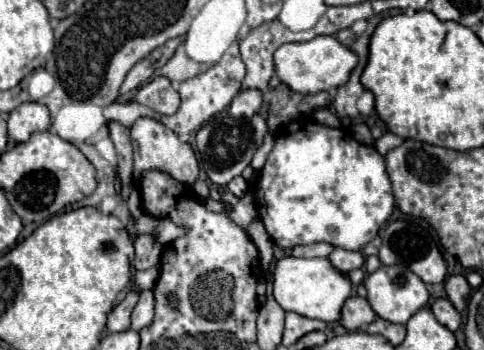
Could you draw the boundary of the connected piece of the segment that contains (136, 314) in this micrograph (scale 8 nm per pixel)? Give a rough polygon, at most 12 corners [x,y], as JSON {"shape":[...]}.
{"shape":[[142,291],[132,311],[132,331],[154,319],[154,295]]}

